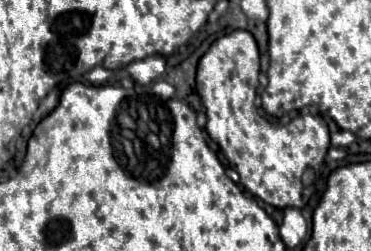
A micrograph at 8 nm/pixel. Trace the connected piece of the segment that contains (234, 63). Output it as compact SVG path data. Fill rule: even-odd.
M234 30L218 38L198 62L196 90L206 106L206 132L218 142L230 166L238 172L240 184L254 196L276 208L304 208L310 188L304 184L308 168L318 172L330 150L328 124L312 113L300 113L286 126L270 124L258 114L254 104L260 76L260 54L254 36ZM312 158L312 164L310 164Z

